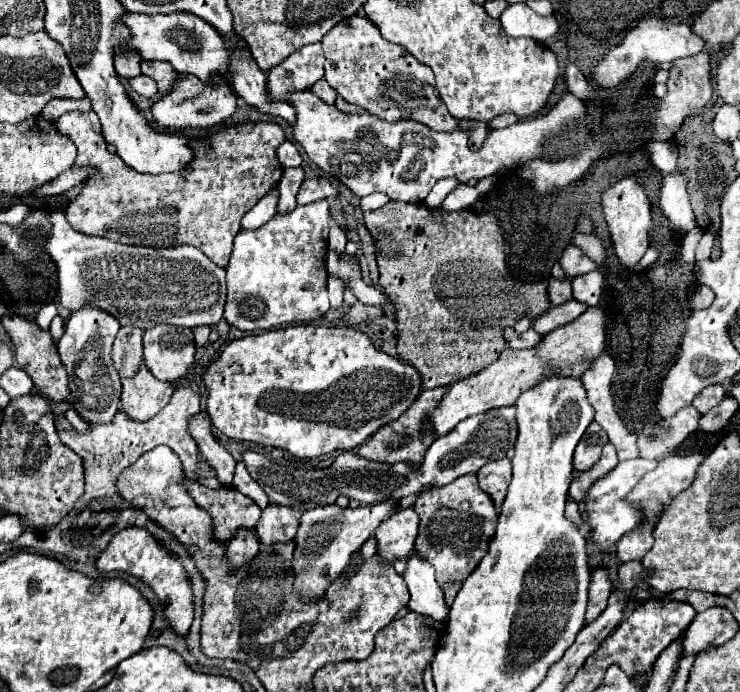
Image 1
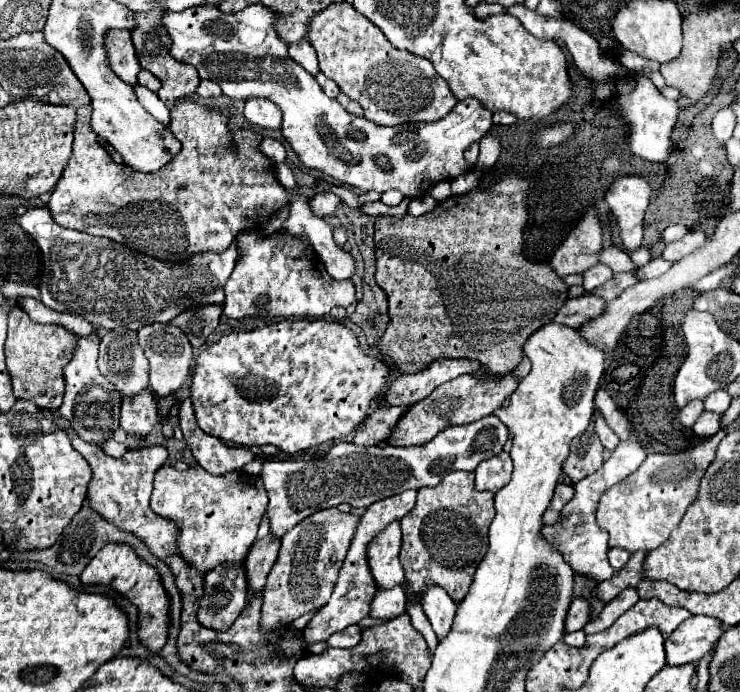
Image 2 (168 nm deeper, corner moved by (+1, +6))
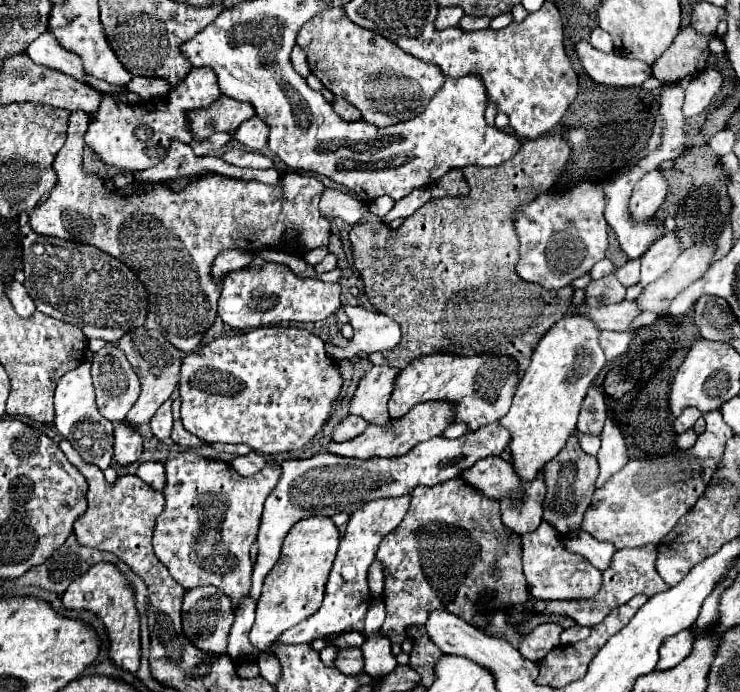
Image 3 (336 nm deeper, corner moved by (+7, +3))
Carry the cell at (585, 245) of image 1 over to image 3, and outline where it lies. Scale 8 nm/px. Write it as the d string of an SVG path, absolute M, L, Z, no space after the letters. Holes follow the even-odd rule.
M629 260L629 262L625 262L623 266L615 268L613 274L617 276L617 280L619 280L625 288L637 284L637 282L639 282L639 260Z

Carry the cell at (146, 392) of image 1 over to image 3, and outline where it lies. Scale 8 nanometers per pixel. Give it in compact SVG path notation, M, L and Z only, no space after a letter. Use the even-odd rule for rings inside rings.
M127 422L115 424L115 462L119 466L133 464L143 454L143 436Z

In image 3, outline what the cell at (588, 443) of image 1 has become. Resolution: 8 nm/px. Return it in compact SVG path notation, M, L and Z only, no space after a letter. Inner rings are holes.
M571 436L569 442L557 454L557 458L553 458L551 462L545 464L543 476L545 476L545 484L547 484L547 496L545 496L543 520L549 522L551 526L555 526L561 534L569 534L569 532L577 530L581 526L585 510L589 508L597 474L599 474L597 458L585 454L583 448L579 446L579 438Z

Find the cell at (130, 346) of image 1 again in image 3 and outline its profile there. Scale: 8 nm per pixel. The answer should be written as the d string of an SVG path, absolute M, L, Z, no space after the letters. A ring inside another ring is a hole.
M107 342L99 352L95 352L91 364L93 364L91 374L93 374L95 394L97 394L97 406L101 414L111 422L121 422L121 418L125 418L125 414L131 410L131 406L139 398L139 392L141 392L139 376L127 362L125 352L117 344L111 344L111 342Z

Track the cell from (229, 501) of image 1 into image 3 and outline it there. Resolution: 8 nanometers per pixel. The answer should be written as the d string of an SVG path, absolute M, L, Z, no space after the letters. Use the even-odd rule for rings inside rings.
M181 452L169 462L165 462L165 508L163 514L157 518L155 530L153 530L153 550L155 556L167 566L171 576L185 588L191 590L195 586L213 584L219 590L223 590L227 596L233 598L237 604L245 594L249 594L251 588L251 558L249 548L257 540L259 520L263 512L263 502L269 496L269 490L277 484L279 470L277 464L265 464L265 468L251 476L241 478L235 474L233 466L223 460L213 460L199 456L197 452ZM183 574L191 574L193 580L183 580Z

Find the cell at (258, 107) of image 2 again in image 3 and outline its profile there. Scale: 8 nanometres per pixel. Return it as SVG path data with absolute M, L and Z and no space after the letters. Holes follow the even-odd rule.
M259 116L245 120L235 132L237 142L241 142L249 150L261 150L267 144L267 136L269 136L269 126Z

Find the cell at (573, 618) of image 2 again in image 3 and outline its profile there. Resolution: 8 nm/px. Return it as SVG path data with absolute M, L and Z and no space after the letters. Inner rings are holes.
M553 622L541 624L541 626L537 626L533 632L529 632L523 638L523 642L519 646L519 652L527 660L539 662L541 658L547 656L547 652L551 652L555 646L559 646L561 632L563 632L563 626L561 624L553 624Z

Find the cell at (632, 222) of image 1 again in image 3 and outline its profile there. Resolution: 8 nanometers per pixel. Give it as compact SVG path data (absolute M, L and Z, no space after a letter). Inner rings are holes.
M659 170L647 172L633 188L629 198L629 212L635 222L643 222L645 218L653 216L661 202L667 196L667 182Z

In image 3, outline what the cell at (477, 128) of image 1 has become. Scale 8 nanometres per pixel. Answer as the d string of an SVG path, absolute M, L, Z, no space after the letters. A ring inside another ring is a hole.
M453 168L449 174L445 174L445 178L437 180L431 186L433 198L447 198L447 196L465 196L469 192L469 186L463 178L463 170L461 168Z

